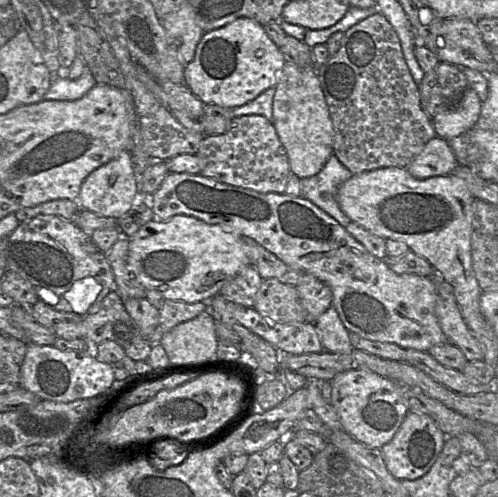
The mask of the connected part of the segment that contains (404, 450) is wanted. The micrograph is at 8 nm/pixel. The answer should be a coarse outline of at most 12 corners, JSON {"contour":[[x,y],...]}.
{"contour":[[409,411],[380,450],[396,479],[430,470],[446,438],[429,415]]}

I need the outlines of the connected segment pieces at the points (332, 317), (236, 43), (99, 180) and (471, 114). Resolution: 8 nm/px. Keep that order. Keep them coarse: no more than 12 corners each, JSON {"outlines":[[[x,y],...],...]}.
{"outlines":[[[331,305],[314,323],[323,349],[350,353],[349,331]],[[261,24],[203,34],[184,84],[233,109],[275,88],[284,63]],[[129,150],[91,172],[78,203],[120,218],[139,199]],[[467,88],[458,102],[431,118],[449,140],[477,123],[481,101]]]}

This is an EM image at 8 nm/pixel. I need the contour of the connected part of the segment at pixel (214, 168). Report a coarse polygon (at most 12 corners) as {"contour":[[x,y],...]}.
{"contour":[[262,115],[205,135],[202,176],[284,193],[291,173]]}

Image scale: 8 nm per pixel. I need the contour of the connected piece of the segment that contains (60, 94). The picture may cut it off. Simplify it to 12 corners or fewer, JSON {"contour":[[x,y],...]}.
{"contour":[[87,66],[76,80],[54,75],[43,100],[77,100],[96,84]]}

